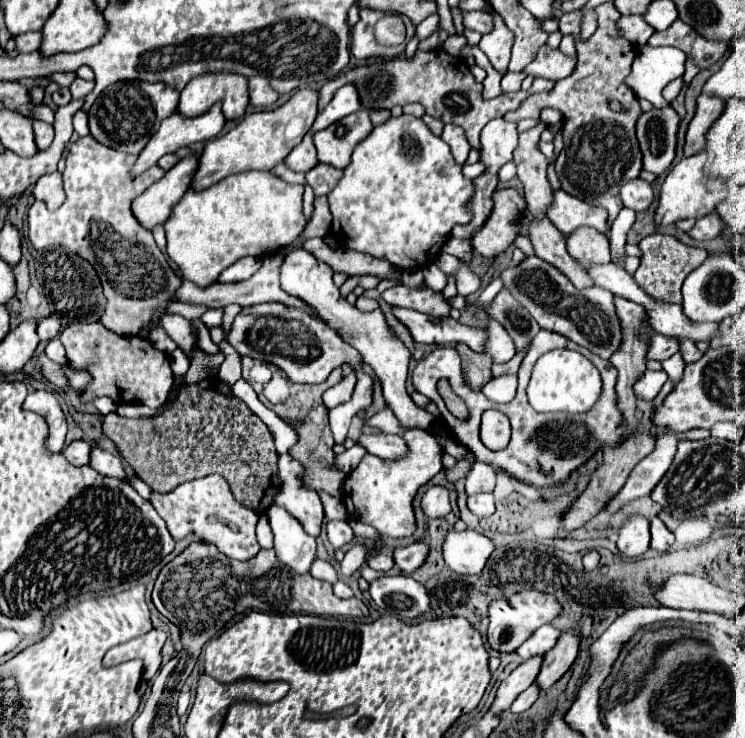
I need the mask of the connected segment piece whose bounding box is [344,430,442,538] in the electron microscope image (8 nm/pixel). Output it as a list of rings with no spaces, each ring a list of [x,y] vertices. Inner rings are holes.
[[[422,430],[416,432],[422,440],[420,444],[408,444],[406,456],[398,460],[380,460],[366,454],[358,468],[354,468],[346,478],[344,502],[348,506],[348,512],[358,516],[360,522],[374,526],[380,536],[404,538],[414,532],[414,494],[420,486],[424,486],[434,474],[442,470],[442,448],[436,444],[436,438],[428,436]]]

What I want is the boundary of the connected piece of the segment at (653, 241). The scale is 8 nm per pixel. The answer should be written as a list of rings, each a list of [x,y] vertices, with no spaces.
[[[652,234],[652,236],[646,236],[640,244],[640,250],[642,250],[642,262],[640,262],[640,268],[638,272],[634,274],[636,282],[640,288],[644,288],[650,296],[654,296],[656,300],[662,300],[662,302],[676,302],[680,304],[682,302],[682,282],[684,278],[694,270],[698,268],[704,260],[706,260],[706,250],[700,250],[700,248],[692,248],[692,246],[684,246],[682,242],[678,242],[674,236],[664,236],[664,234]]]

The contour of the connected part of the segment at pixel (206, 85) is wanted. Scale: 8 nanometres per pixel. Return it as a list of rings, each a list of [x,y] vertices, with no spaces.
[[[208,72],[196,76],[180,92],[178,112],[186,118],[194,118],[210,110],[218,100],[222,100],[226,120],[242,118],[248,106],[248,78],[232,72]]]

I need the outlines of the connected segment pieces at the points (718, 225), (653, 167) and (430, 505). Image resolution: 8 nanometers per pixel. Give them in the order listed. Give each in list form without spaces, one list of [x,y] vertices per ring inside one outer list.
[[[708,214],[708,216],[702,216],[696,220],[694,228],[688,230],[688,236],[694,238],[694,240],[712,240],[720,234],[720,230],[724,228],[726,224],[722,224],[722,218],[718,218],[718,214]]]
[[[674,108],[644,112],[636,124],[638,144],[644,156],[644,170],[652,174],[662,174],[676,156],[676,134],[678,134],[678,114]]]
[[[432,486],[422,496],[422,512],[426,518],[442,518],[450,512],[450,500],[448,500],[448,488],[446,486]]]

